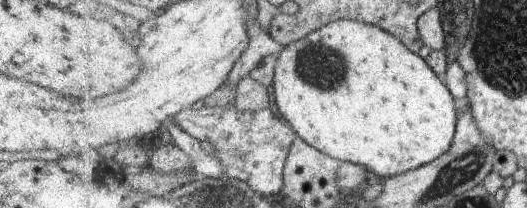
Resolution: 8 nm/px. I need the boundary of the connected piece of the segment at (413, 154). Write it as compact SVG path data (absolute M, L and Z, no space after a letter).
M347 19L336 20L309 33L306 37L284 46L282 53L277 56L273 79L273 95L279 109L278 113L293 126L297 135L307 144L313 145L316 149L341 162L350 161L352 165L363 165L372 171L373 177L382 176L386 179L416 169L422 164L434 161L443 153L447 153L454 145L453 137L457 132L456 109L459 102L456 101L450 88L442 81L441 77L438 77L429 62L414 53L409 46L404 45L404 42L400 41L394 34L375 25Z

